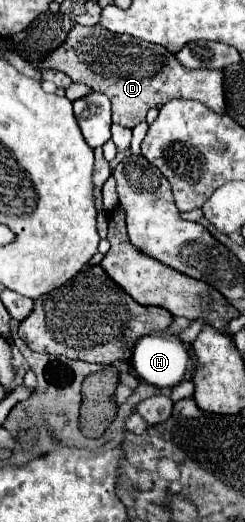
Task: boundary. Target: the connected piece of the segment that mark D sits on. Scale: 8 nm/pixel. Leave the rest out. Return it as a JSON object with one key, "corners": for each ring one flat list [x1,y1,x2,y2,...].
{"corners":[[74,24,66,42,46,60,46,68,56,68,72,78,106,94,112,100,112,122,134,128,146,120,146,112,174,98,198,100,214,112,224,112,224,70,186,70,166,48,124,34,112,34,100,26]]}

